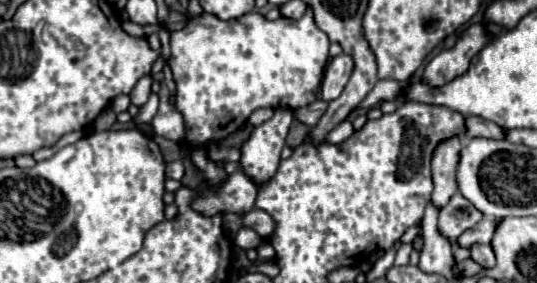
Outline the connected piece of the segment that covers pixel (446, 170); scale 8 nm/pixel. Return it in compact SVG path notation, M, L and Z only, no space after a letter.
M459 136L447 138L437 144L431 156L431 174L433 174L433 194L431 200L437 208L443 208L449 198L457 192L455 186L455 166L459 162L459 150L461 150L461 140Z

